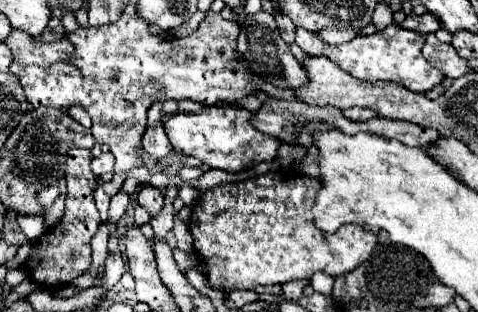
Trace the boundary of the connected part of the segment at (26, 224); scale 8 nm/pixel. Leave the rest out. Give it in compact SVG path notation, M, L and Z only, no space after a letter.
M42 212L40 216L34 216L34 218L28 218L28 216L20 216L18 218L18 224L22 228L22 232L28 236L30 242L34 242L36 238L40 238L40 234L44 234L44 220L42 220Z

